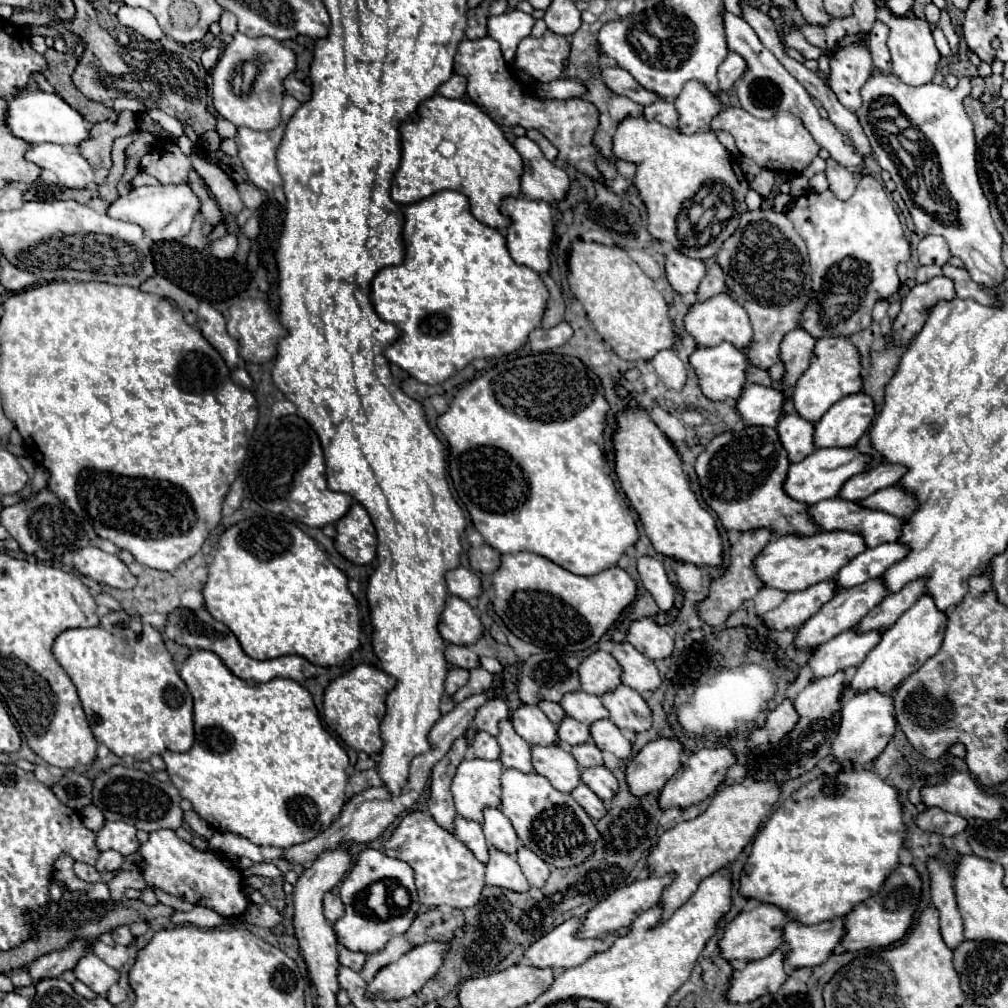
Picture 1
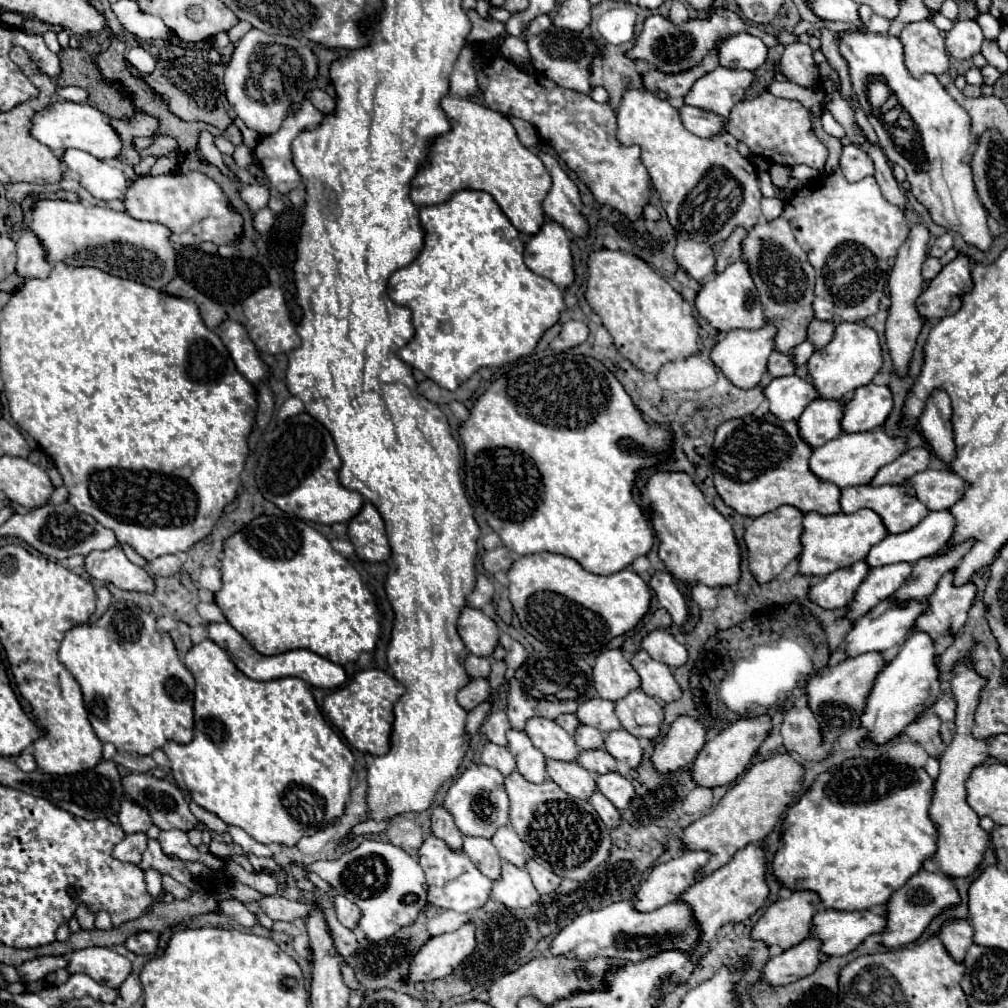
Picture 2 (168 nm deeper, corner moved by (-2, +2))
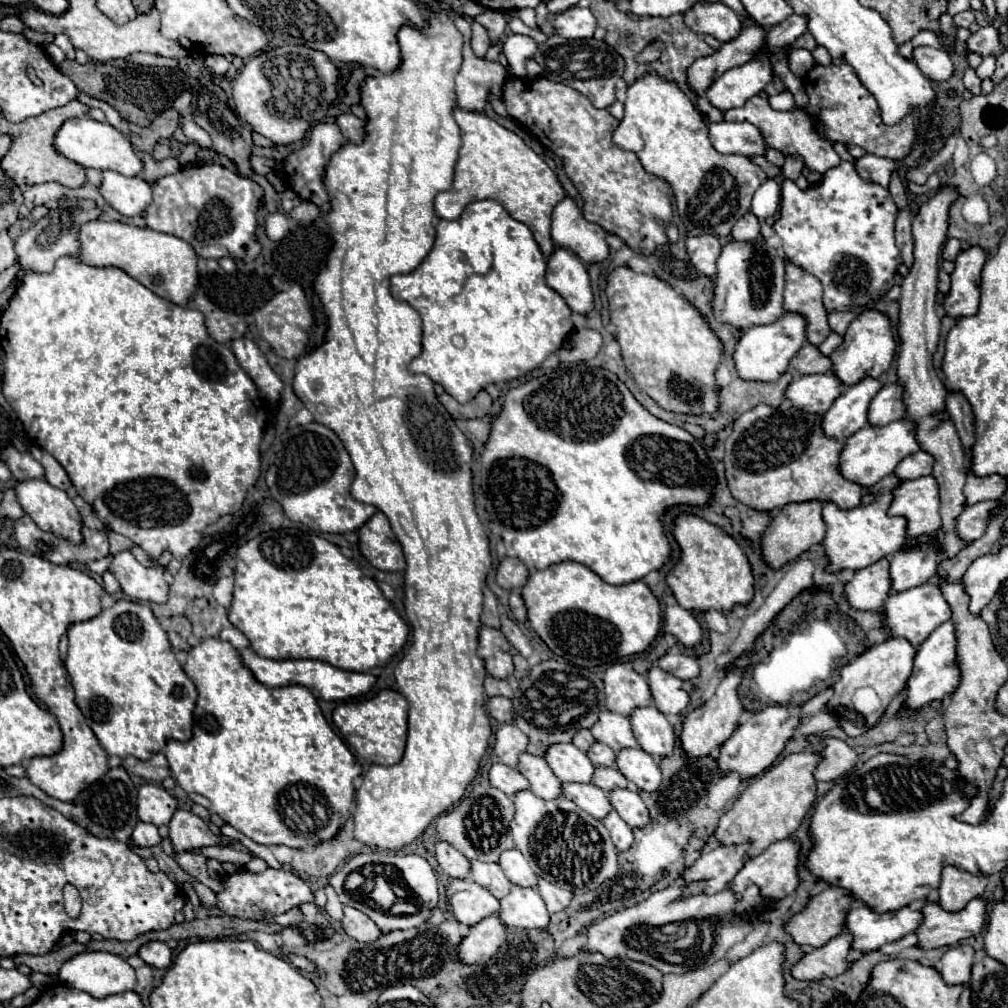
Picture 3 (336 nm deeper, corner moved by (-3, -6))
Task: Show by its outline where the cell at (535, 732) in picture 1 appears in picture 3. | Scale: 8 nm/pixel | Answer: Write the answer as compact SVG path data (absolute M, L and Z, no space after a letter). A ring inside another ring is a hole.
M572 743L550 745L544 753L544 759L562 783L566 783L566 781L590 783L590 779L592 779L594 765L586 757L586 753L576 749Z

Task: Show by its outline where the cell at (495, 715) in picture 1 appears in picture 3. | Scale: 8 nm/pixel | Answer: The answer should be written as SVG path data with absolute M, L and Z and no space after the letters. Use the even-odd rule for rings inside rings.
M502 723L494 733L494 753L504 765L516 767L518 753L526 749L526 735L514 723Z

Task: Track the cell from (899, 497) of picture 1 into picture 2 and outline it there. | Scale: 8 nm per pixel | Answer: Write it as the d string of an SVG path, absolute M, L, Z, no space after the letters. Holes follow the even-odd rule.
M941 469L941 471L921 471L909 479L917 489L917 499L923 501L931 511L943 511L953 507L969 489L967 481L961 481L957 473Z

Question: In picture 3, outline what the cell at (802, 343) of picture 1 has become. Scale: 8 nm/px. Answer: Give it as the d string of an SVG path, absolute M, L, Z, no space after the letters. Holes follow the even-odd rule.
M842 311L842 313L832 313L828 315L828 323L830 323L830 329L834 333L838 333L840 337L844 337L850 321L854 319L854 313L852 311Z

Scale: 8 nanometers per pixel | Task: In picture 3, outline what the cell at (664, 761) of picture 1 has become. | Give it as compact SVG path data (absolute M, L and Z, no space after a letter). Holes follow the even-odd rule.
M736 669L734 673L728 673L728 675L720 681L720 685L718 685L714 697L712 697L708 703L704 703L702 707L694 709L692 713L688 713L688 715L684 717L682 731L680 731L680 745L682 745L682 753L684 753L684 757L686 757L688 761L696 761L696 759L700 759L700 757L708 757L708 755L710 755L714 749L718 749L718 747L730 737L730 733L736 729L736 721L738 721L738 717L744 713L742 701L740 701L740 697L738 697L740 675L742 675L740 669Z

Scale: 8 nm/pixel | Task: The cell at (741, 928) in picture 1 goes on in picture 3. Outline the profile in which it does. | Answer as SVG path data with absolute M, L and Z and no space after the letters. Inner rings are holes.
M828 887L814 895L800 913L792 915L784 923L784 931L802 949L822 947L844 931L844 911L850 903L852 897L844 889Z

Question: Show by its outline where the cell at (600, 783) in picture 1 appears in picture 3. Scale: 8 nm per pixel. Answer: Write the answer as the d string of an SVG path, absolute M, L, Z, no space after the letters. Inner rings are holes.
M612 789L610 803L630 827L644 827L646 821L650 821L644 801L630 789Z

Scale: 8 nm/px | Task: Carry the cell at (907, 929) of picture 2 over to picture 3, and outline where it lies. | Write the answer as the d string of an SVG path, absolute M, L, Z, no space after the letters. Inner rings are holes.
M972 899L962 911L944 911L940 903L926 901L922 907L922 923L914 931L918 947L934 949L956 945L958 941L980 933L984 925L984 899Z

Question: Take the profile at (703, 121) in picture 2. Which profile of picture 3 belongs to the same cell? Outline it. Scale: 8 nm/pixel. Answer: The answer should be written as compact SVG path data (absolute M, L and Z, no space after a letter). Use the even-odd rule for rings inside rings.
M708 123L708 137L718 153L764 155L764 141L760 131L750 123Z

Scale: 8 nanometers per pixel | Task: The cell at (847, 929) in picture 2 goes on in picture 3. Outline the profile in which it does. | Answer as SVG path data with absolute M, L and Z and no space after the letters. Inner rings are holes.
M856 905L846 913L844 927L852 935L852 951L868 953L880 949L884 943L898 941L916 931L922 921L920 911L902 907L892 913L874 913L866 905Z

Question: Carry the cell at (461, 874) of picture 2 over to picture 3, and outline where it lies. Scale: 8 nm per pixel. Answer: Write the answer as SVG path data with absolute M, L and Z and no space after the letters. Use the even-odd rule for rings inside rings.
M448 879L446 897L456 921L472 927L498 911L498 899L470 879Z

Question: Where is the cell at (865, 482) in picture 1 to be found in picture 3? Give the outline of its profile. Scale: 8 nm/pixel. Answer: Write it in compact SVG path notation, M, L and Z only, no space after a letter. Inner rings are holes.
M918 451L914 455L908 455L904 457L896 469L894 469L894 475L900 479L900 481L910 481L910 479L918 479L918 477L924 477L924 475L930 475L932 473L932 463L934 463L934 457L926 451Z

